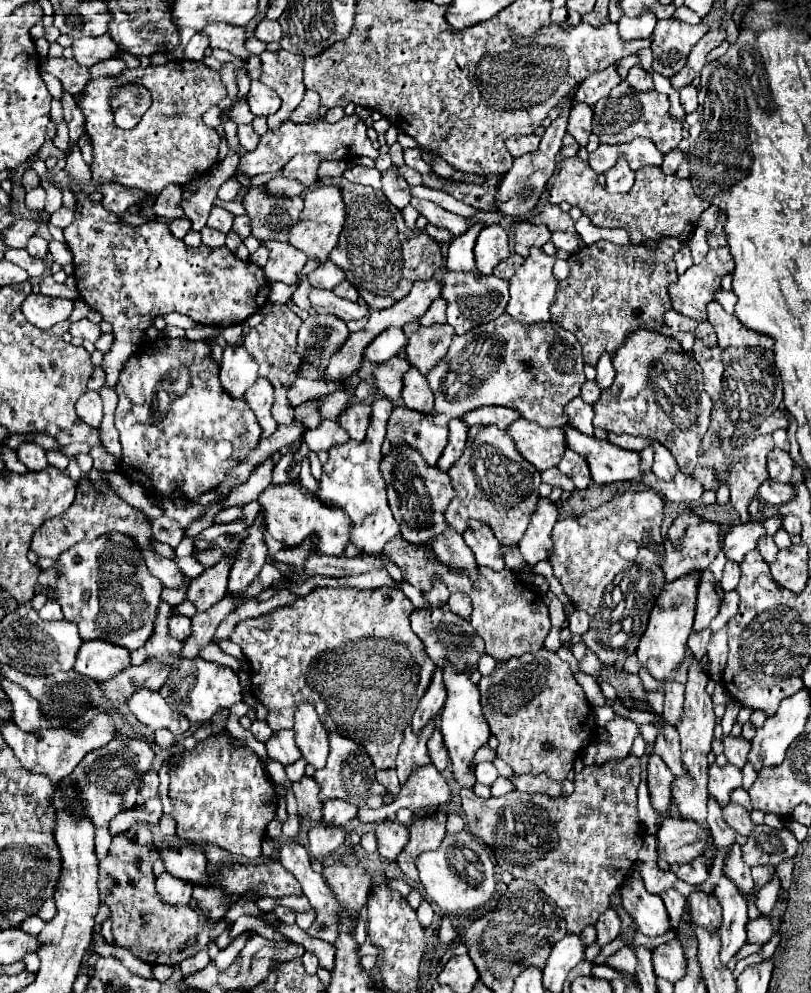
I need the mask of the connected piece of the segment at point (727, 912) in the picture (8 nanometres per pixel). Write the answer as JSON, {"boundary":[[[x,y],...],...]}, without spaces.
{"boundary":[[[725,875],[715,887],[715,897],[723,907],[723,927],[721,927],[721,959],[723,965],[731,961],[731,957],[745,945],[745,923],[747,923],[747,903],[739,895],[733,881]]]}

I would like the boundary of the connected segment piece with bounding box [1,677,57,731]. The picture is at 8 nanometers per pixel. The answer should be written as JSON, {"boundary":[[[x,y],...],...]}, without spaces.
{"boundary":[[[1,677],[1,685],[13,705],[13,719],[23,731],[37,731],[43,727],[57,727],[57,723],[41,717],[39,703],[17,683],[11,683],[7,677]]]}

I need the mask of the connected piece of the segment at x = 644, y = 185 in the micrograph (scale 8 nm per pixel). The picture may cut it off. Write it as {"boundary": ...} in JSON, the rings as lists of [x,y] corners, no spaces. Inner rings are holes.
{"boundary":[[[565,157],[559,163],[559,171],[555,173],[553,187],[549,193],[549,203],[559,205],[567,201],[569,205],[577,205],[583,215],[591,219],[595,227],[621,227],[629,233],[629,241],[639,245],[643,241],[659,241],[665,235],[685,237],[695,231],[695,225],[701,213],[711,205],[709,201],[695,195],[691,187],[691,179],[681,179],[677,175],[665,175],[661,167],[647,165],[635,173],[635,185],[621,195],[607,193],[605,175],[595,173],[587,161],[581,157]]]}

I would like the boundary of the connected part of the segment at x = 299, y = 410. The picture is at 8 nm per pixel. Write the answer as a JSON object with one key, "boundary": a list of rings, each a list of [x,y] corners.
{"boundary":[[[309,399],[305,403],[301,403],[299,407],[295,407],[295,419],[301,421],[305,427],[317,427],[319,421],[323,419],[319,413],[319,403],[317,399]]]}

